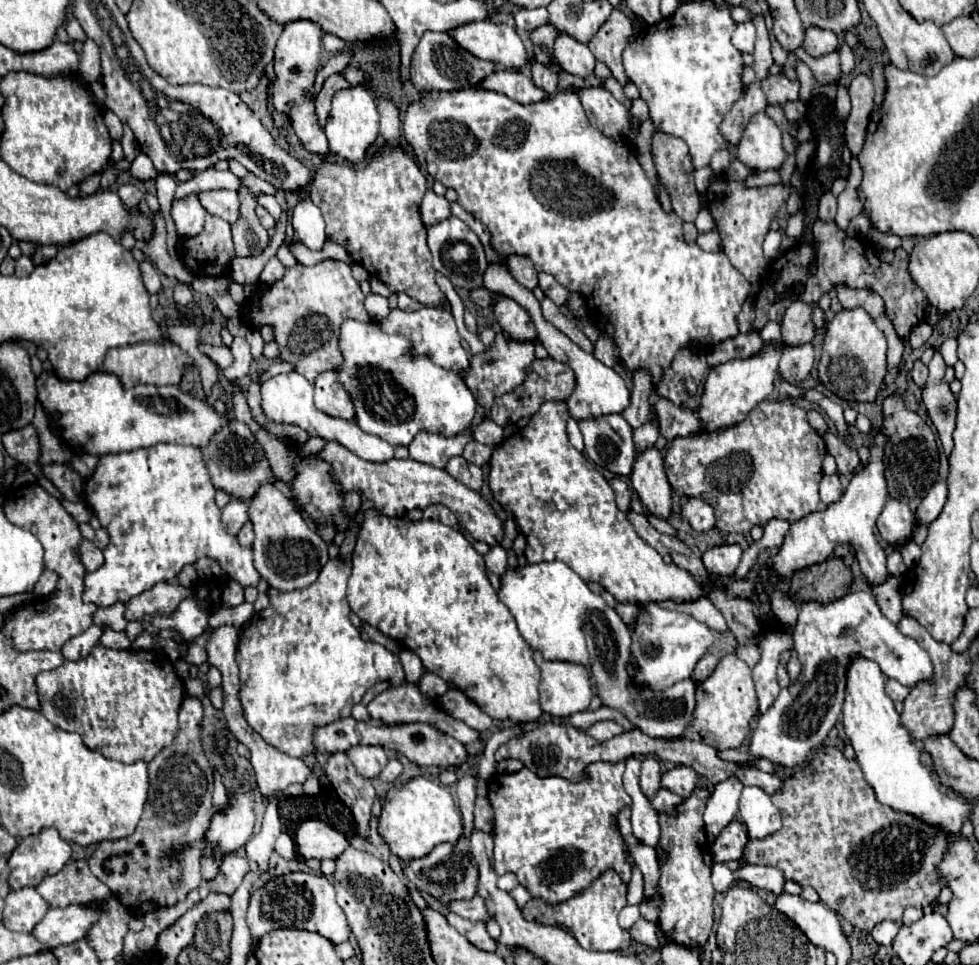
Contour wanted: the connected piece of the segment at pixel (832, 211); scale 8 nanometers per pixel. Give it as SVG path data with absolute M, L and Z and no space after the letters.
M826 192L826 194L820 198L818 216L820 216L820 220L824 220L824 222L834 222L834 216L836 216L836 196L834 196L832 192Z

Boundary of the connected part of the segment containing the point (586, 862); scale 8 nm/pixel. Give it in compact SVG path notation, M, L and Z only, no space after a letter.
M596 762L588 766L590 778L584 782L568 782L564 778L538 778L528 768L514 774L494 774L488 782L488 800L494 808L494 870L498 876L512 872L518 882L546 904L562 904L584 892L602 872L612 868L624 884L630 882L632 862L630 846L618 830L618 814L624 806L632 806L632 798L622 786L624 762Z

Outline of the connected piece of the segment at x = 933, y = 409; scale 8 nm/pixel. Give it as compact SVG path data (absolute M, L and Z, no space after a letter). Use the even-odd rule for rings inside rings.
M934 352L930 364L930 378L926 388L922 390L922 400L924 406L928 408L928 416L932 418L938 438L942 440L944 454L952 454L952 432L954 432L954 422L956 422L956 396L950 392L948 384L944 384L944 370L946 364L940 356L940 352Z

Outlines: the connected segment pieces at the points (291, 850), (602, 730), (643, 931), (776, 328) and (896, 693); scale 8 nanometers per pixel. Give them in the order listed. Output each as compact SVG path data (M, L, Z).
M280 834L280 838L276 840L276 852L278 852L282 858L286 858L286 860L296 860L296 858L298 858L294 840L292 840L288 834Z
M606 720L606 722L596 722L590 730L586 730L586 734L590 734L592 738L596 738L598 742L610 740L612 736L622 734L622 732L624 732L624 728L622 728L620 724L616 724L616 722L610 722L610 720Z
M640 918L634 924L634 930L630 930L630 936L632 936L632 940L636 940L640 944L646 944L650 948L660 948L658 938L656 938L656 924L646 918Z
M768 322L762 330L760 336L764 342L780 342L780 324L778 322Z
M888 680L886 682L886 694L892 698L892 700L906 700L910 688L908 686L902 686L900 682L896 680Z

